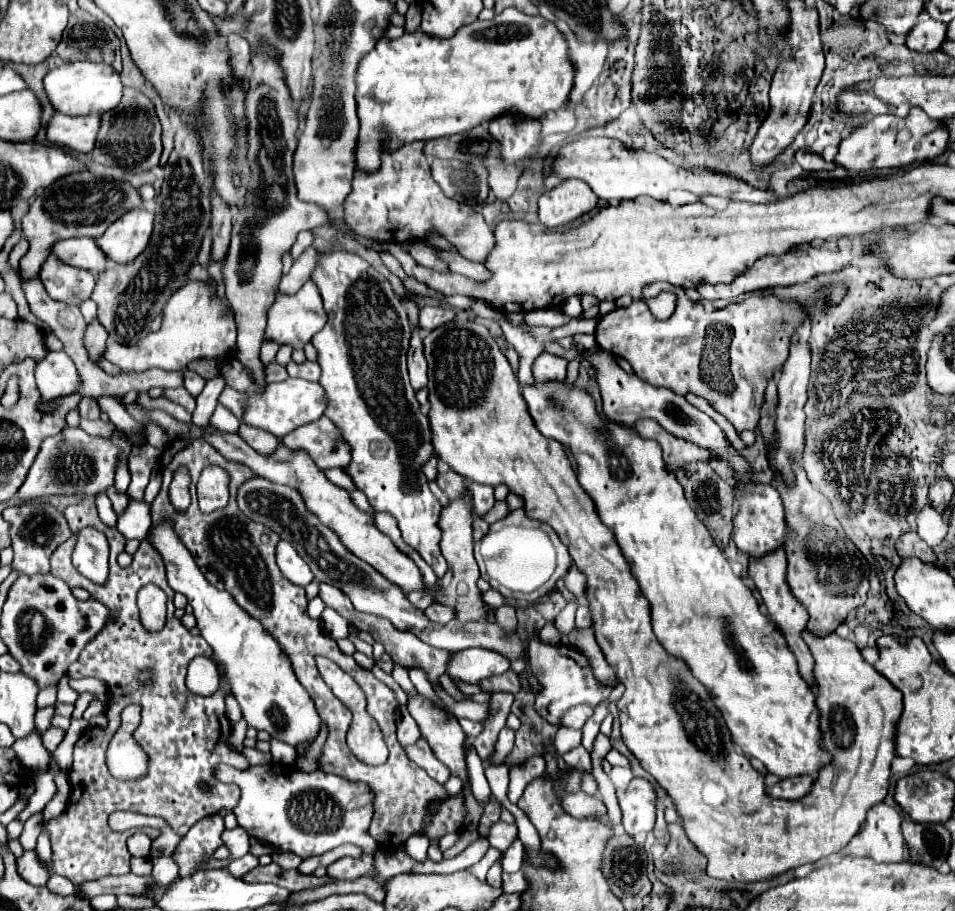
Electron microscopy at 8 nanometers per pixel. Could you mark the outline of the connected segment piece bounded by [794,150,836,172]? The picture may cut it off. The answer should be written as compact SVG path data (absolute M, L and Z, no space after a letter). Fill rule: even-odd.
M798 150L794 158L796 158L796 162L798 162L804 170L808 170L808 172L818 172L818 170L834 170L834 168L836 168L834 164L824 162L820 156L816 156L816 154L808 152L808 150Z

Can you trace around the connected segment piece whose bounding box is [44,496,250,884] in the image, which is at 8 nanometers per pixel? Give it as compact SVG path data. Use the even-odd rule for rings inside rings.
M82 496L80 502L66 506L64 516L70 524L72 536L52 554L50 572L62 578L70 588L80 586L88 590L90 596L102 600L102 604L112 610L110 616L114 616L114 620L110 620L110 624L106 624L106 628L98 632L98 636L94 636L90 644L86 644L80 658L68 668L70 678L94 676L106 682L108 726L84 732L78 738L78 742L74 744L74 762L68 772L68 780L72 786L68 808L60 816L44 822L52 842L54 872L66 876L74 884L82 884L104 876L122 876L130 872L130 852L126 840L134 834L134 830L122 834L110 830L108 816L112 812L130 810L148 816L160 816L170 822L176 834L184 836L196 824L196 820L212 816L222 808L234 810L240 800L240 788L236 784L222 784L212 776L214 766L226 762L234 768L246 770L250 764L244 754L238 754L228 744L232 726L224 710L224 700L230 692L230 686L222 680L220 690L204 698L192 694L184 684L190 660L196 656L214 658L214 654L210 652L206 640L202 640L200 636L192 636L174 616L174 592L166 584L162 556L154 550L152 544L146 542L146 548L140 548L134 554L132 566L120 568L116 556L124 552L126 538L118 532L116 526L106 526L98 518L92 496ZM86 526L94 526L110 538L110 574L104 584L94 584L84 578L80 572L76 572L70 560L78 532ZM148 582L158 584L168 596L168 622L162 632L146 632L140 624L136 592L142 588L142 584ZM144 670L150 672L150 678L146 682L140 680L140 672ZM128 702L140 704L142 708L142 720L140 726L134 730L134 740L148 756L148 772L136 780L116 780L106 766L106 748L110 744L110 738L120 728L120 714L128 706ZM202 784L206 784L208 790L204 790Z

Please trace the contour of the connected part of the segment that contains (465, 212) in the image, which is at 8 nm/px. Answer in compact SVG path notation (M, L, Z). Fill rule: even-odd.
M412 142L396 152L384 154L376 174L354 172L352 192L344 204L344 220L356 234L386 244L424 240L430 232L438 232L454 244L458 254L472 262L482 262L494 248L494 234L482 214L474 208L466 208L466 204L450 200L434 182L428 158L424 156L424 142ZM382 230L408 230L412 236L374 236Z

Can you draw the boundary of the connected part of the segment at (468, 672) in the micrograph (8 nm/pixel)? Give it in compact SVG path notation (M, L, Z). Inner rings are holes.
M470 648L466 652L452 654L446 674L470 684L478 684L482 678L508 670L512 670L510 660L506 660L502 654L484 648Z

